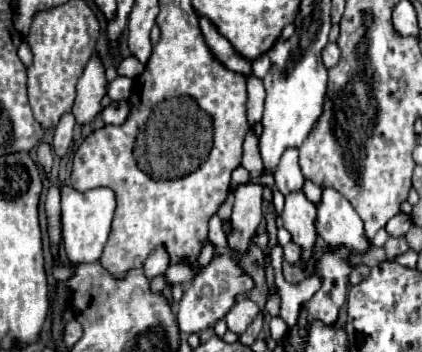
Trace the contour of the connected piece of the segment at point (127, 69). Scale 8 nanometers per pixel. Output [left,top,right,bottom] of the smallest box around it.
[117,56,143,78]

